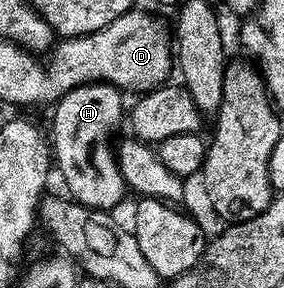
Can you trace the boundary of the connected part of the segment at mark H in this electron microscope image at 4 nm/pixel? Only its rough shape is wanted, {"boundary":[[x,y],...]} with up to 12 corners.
{"boundary":[[82,84],[53,108],[49,147],[70,199],[129,192],[111,131],[124,93]]}

